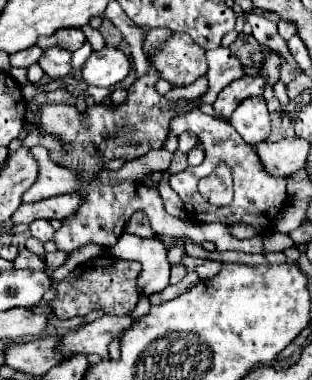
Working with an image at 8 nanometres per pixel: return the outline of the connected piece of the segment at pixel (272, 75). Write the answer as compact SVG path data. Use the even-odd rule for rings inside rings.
M238 34L238 38L232 42L230 50L232 50L232 54L238 56L238 60L242 60L246 76L248 74L264 76L264 80L266 80L264 100L268 104L268 110L270 112L278 110L280 102L276 100L272 86L280 78L280 56L274 50L258 44L254 36L246 36L246 34Z

